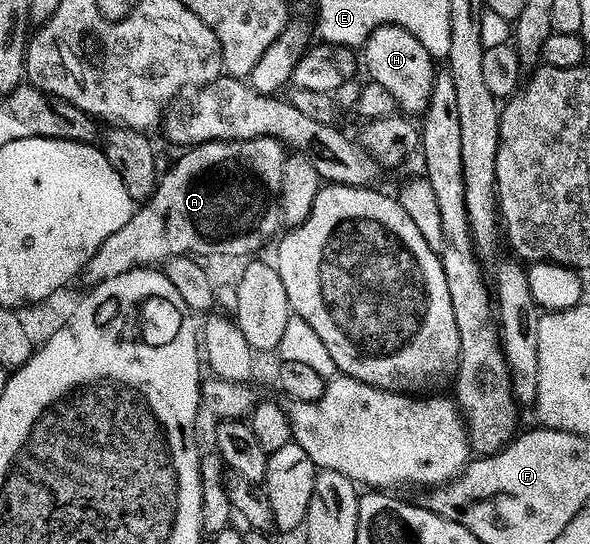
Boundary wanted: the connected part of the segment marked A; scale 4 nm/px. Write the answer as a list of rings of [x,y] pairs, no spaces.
[[[258,137],[257,139],[241,139],[240,141],[206,141],[200,145],[192,145],[179,157],[179,162],[168,171],[167,174],[158,178],[155,194],[151,197],[150,201],[146,202],[142,207],[136,208],[132,212],[129,223],[125,223],[125,227],[121,227],[121,231],[117,231],[105,239],[105,243],[101,245],[93,255],[93,259],[89,259],[89,263],[83,268],[81,277],[82,280],[88,281],[88,286],[94,287],[100,285],[102,281],[113,279],[122,273],[128,273],[134,269],[146,269],[148,267],[158,266],[160,263],[166,263],[172,257],[186,257],[194,255],[199,259],[206,259],[211,255],[230,254],[230,255],[243,255],[250,258],[271,236],[274,238],[281,229],[281,214],[279,211],[279,196],[281,195],[281,177],[283,171],[283,164],[288,154],[285,152],[285,146],[280,141],[275,140],[273,137]]]

